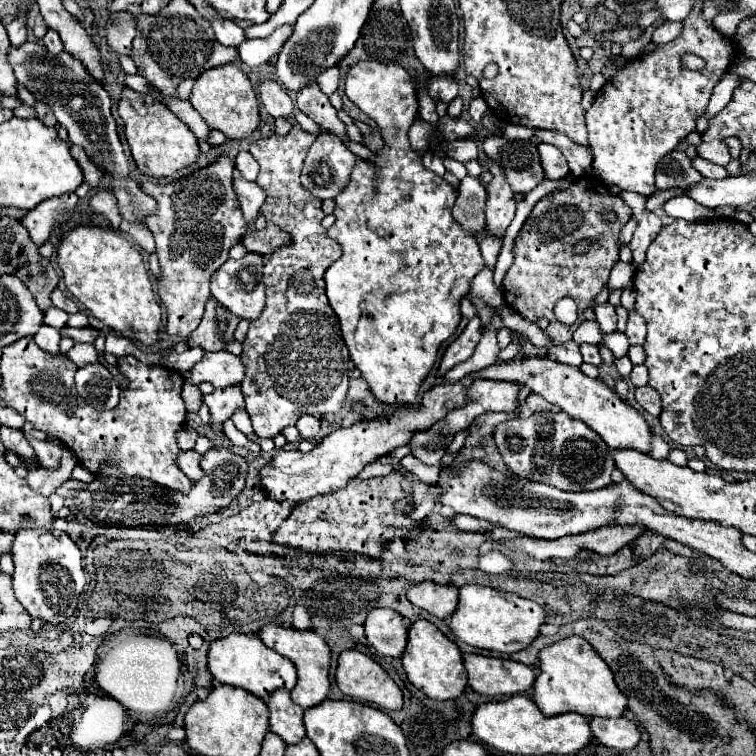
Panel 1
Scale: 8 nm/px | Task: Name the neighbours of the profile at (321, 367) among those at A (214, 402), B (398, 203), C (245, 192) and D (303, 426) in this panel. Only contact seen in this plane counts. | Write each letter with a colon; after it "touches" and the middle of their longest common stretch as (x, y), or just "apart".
A: touches (243, 396)
B: touches (327, 297)
C: touches (265, 196)
D: touches (306, 414)

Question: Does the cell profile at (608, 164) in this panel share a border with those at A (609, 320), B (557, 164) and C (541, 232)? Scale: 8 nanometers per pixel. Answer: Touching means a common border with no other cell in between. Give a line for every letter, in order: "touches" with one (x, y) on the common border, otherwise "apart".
A: apart
B: apart
C: touches (599, 179)

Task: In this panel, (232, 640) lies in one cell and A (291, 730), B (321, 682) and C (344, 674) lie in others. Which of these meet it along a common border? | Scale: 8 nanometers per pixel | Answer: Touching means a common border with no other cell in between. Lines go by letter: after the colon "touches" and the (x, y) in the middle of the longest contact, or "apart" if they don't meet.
A: touches (276, 690)
B: touches (283, 656)
C: apart

